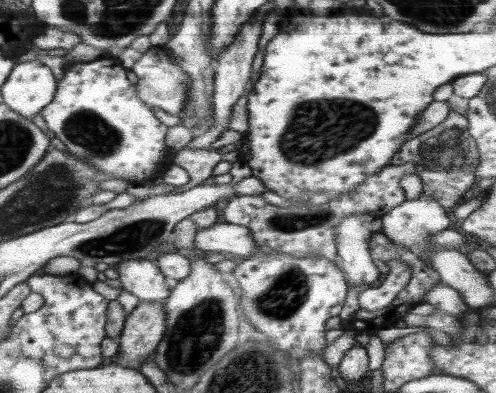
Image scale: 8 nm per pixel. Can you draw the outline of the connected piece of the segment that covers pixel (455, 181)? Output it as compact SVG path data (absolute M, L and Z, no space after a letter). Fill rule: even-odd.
M452 110L448 117L435 128L421 136L407 140L394 154L390 166L412 162L416 173L423 183L424 195L432 195L442 208L451 210L464 201L464 194L478 183L476 170L480 162L480 151L469 134L469 123L465 116Z

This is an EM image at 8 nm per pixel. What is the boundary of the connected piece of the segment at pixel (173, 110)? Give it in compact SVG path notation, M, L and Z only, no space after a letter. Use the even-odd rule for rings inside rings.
M151 46L146 52L142 53L142 57L134 63L131 71L138 77L135 85L136 96L142 100L143 104L150 108L159 108L177 117L180 116L184 104L188 100L190 75L166 55L163 46Z

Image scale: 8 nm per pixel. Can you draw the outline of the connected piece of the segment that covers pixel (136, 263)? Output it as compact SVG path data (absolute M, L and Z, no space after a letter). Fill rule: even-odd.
M147 259L126 260L116 266L121 287L140 301L163 302L170 290L159 266Z

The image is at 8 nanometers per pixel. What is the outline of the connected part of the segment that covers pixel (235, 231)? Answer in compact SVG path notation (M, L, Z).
M225 222L197 230L193 248L206 253L231 253L250 258L258 250L259 245L254 241L252 231L248 227Z

